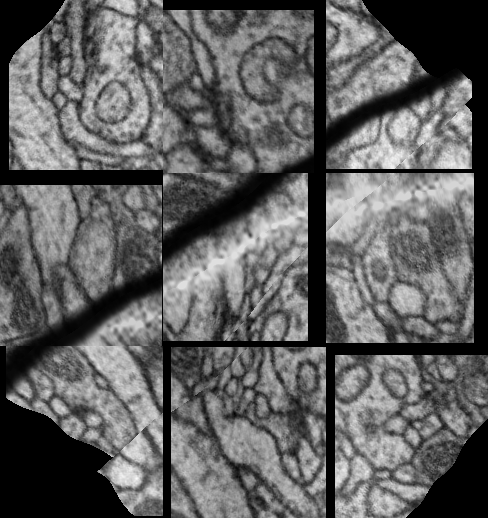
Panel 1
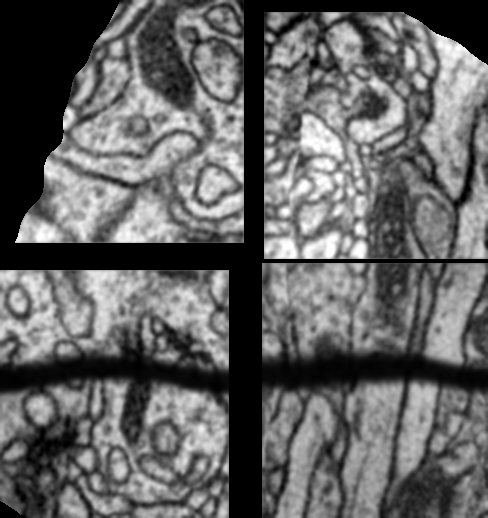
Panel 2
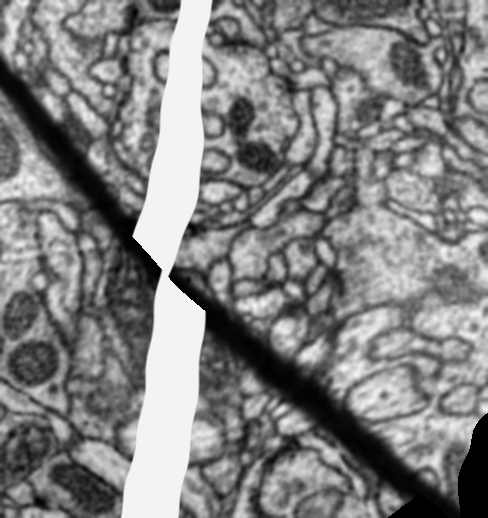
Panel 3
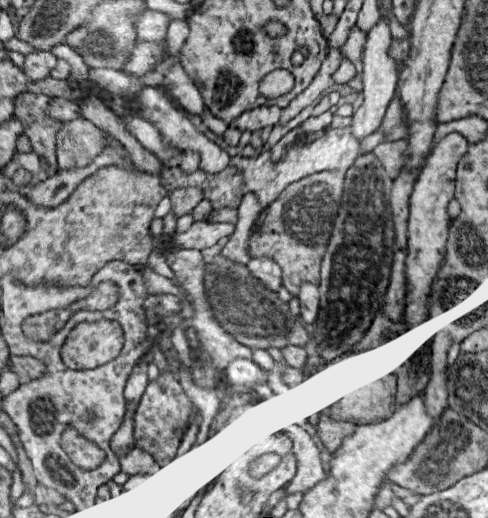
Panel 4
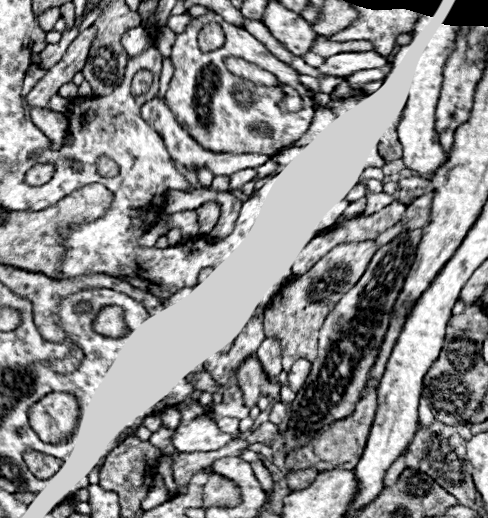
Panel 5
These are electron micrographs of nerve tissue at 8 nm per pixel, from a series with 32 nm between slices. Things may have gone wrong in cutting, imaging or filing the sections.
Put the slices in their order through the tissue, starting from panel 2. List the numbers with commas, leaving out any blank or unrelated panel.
2, 5, 1, 4, 3

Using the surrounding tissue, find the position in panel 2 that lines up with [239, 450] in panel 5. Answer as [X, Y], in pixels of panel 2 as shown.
[355, 150]

